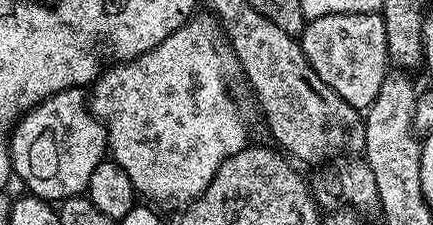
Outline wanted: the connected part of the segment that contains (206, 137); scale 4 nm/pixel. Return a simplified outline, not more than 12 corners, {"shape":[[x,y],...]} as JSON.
{"shape":[[189,25],[103,70],[91,113],[141,197],[189,203],[240,152]]}

